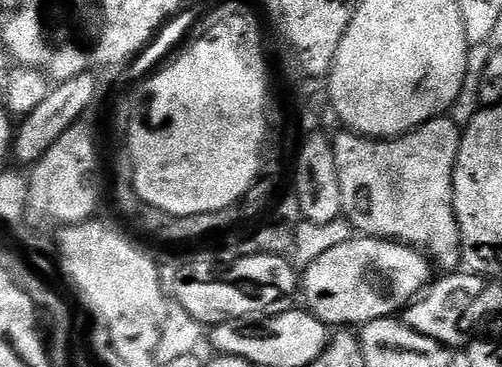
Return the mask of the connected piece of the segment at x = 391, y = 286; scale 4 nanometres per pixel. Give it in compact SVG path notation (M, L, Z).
M358 235L332 247L332 251L324 251L320 259L305 266L300 277L300 301L307 313L320 319L328 327L361 327L381 317L401 314L402 310L431 284L430 269L432 270L432 265L426 254L419 253L411 245L385 241L382 237Z

